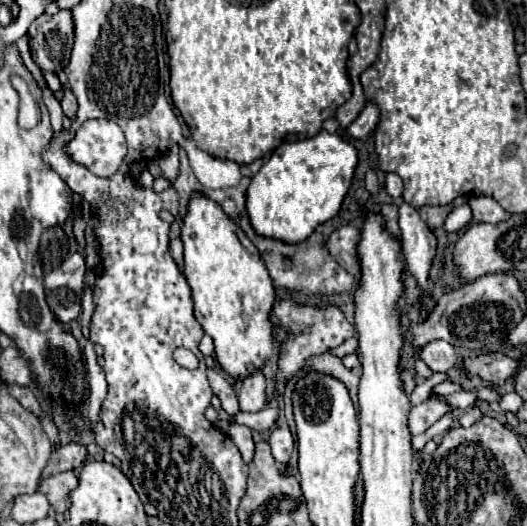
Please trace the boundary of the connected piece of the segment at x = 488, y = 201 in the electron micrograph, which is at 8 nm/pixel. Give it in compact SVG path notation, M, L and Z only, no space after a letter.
M471 197L469 207L473 209L473 221L485 221L485 223L501 223L511 217L509 211L505 211L495 199L491 197Z

